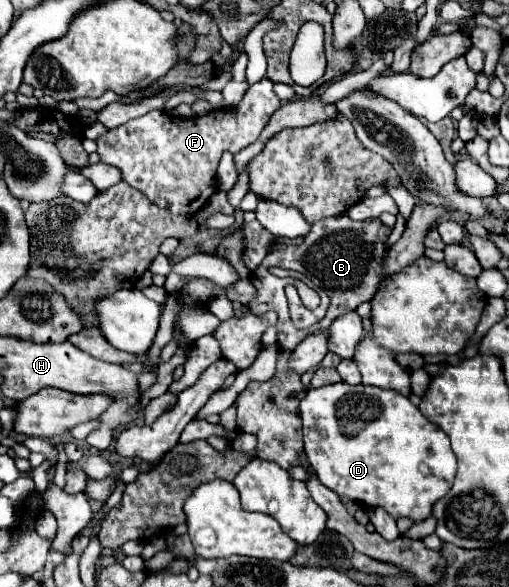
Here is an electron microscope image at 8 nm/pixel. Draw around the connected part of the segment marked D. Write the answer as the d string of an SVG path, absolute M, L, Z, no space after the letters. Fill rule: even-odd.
M339 381L321 389L309 389L299 407L303 419L303 443L311 467L319 481L325 487L331 487L337 495L347 495L367 509L383 507L395 519L407 515L413 521L421 521L431 515L431 505L453 485L457 457L449 445L449 437L429 423L429 419L425 419L405 395L389 389Z

